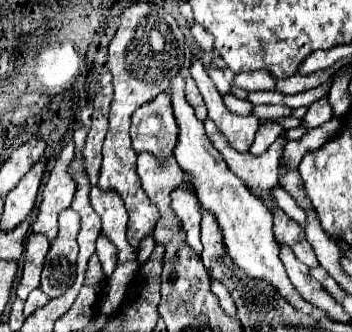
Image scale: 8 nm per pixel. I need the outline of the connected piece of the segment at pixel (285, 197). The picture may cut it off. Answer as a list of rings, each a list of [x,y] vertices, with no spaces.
[[[280,186],[274,189],[274,196],[277,200],[278,206],[293,220],[301,222],[301,226],[305,228],[305,214],[301,207],[297,205],[294,198]]]

